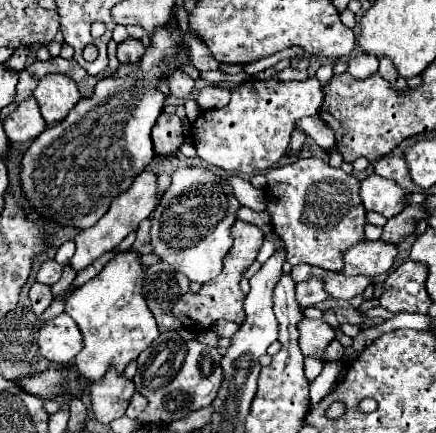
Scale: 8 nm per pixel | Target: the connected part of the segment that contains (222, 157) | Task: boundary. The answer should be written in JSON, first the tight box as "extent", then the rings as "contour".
{"extent":[192,77,324,175],"contour":[[[318,77],[304,81],[258,81],[250,79],[232,89],[232,101],[222,109],[204,111],[192,125],[194,147],[206,163],[238,175],[254,175],[272,169],[286,153],[294,125],[300,117],[316,115],[324,93]]]}

